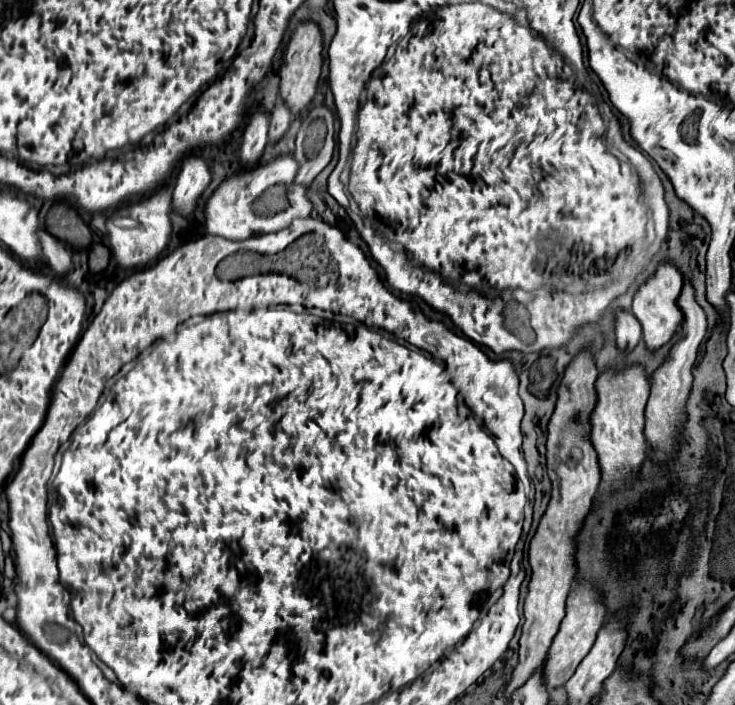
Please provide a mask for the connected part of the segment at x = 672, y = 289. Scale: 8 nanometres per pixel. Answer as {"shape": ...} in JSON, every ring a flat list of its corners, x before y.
{"shape":[[660,261,654,275,648,277,634,293,634,301,632,301,632,313,634,317,640,321,642,325,642,337,648,345,648,349,658,349,662,347,672,335,674,331,680,327,682,321,682,311,676,305,676,297,680,295,682,289,682,277,680,277,680,269,676,269,676,265,668,265,666,261]]}

